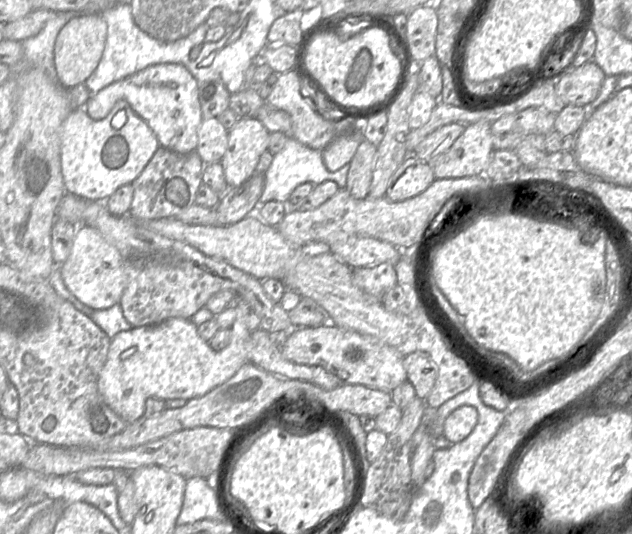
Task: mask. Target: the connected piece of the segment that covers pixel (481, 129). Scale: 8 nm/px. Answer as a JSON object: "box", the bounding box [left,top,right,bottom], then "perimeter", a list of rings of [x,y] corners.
{"box":[427,121,494,178],"perimeter":[[[478,121],[466,125],[464,132],[447,151],[427,162],[435,178],[462,178],[484,174],[494,152],[491,123]]]}

